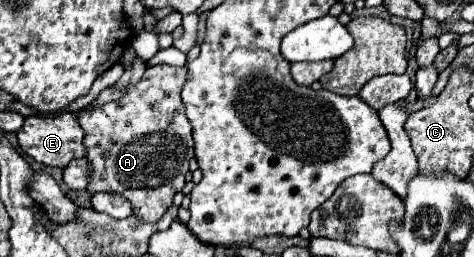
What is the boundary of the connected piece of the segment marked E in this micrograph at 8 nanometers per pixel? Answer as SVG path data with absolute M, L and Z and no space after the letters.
M63 112L59 116L27 116L23 128L17 132L19 146L25 154L45 166L65 168L73 158L85 158L87 148L83 146L83 128L79 126L77 112Z

